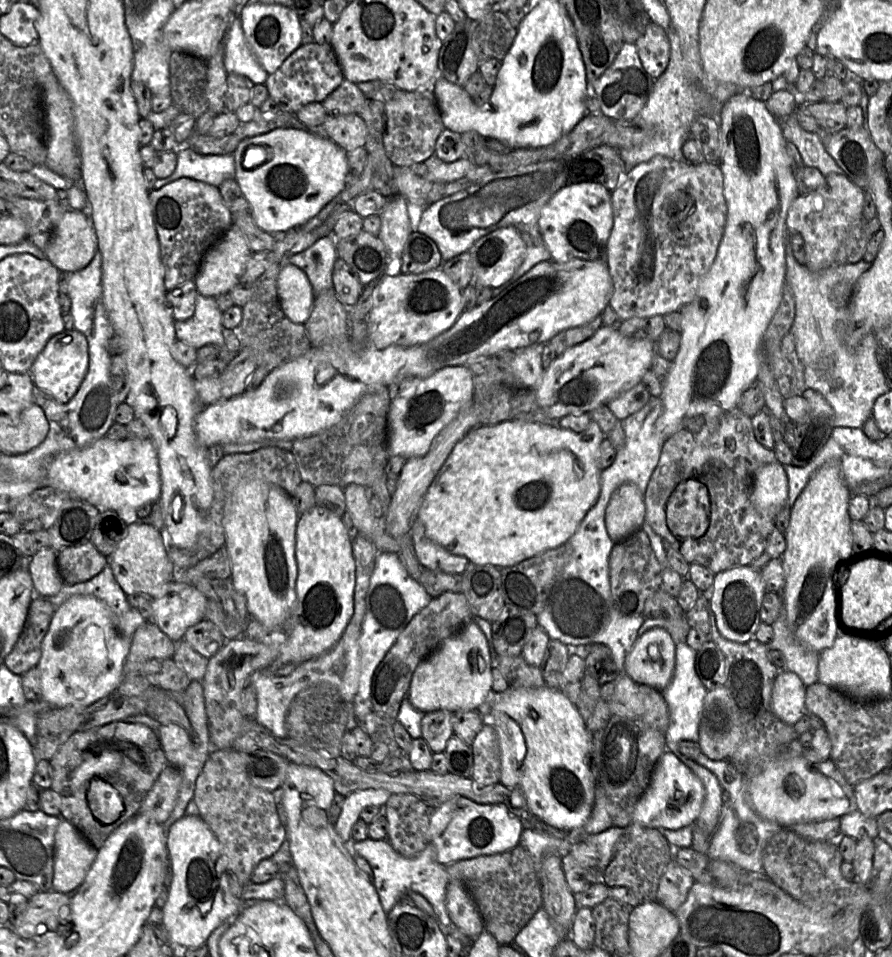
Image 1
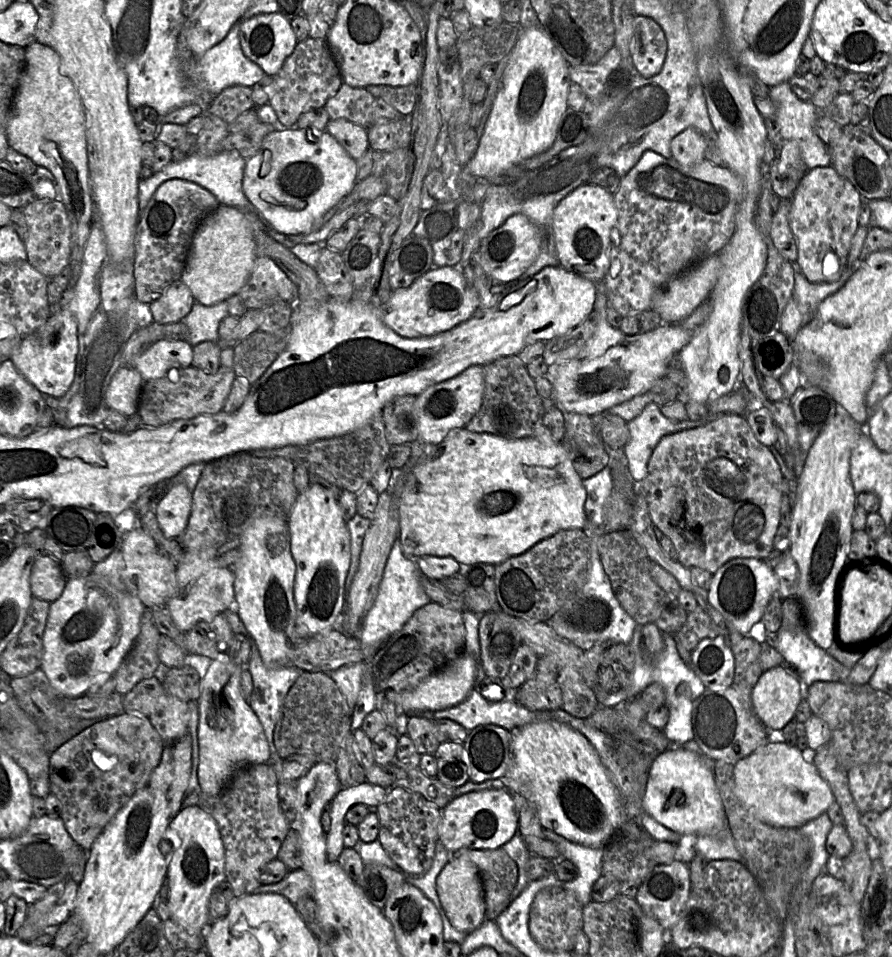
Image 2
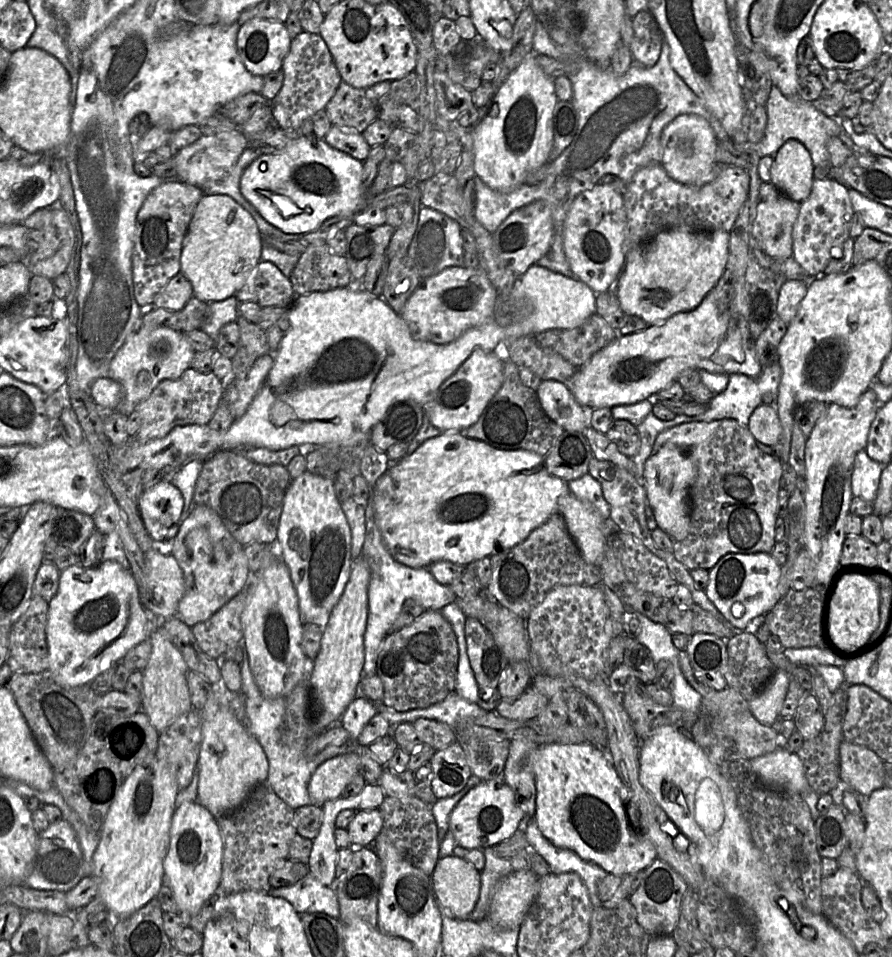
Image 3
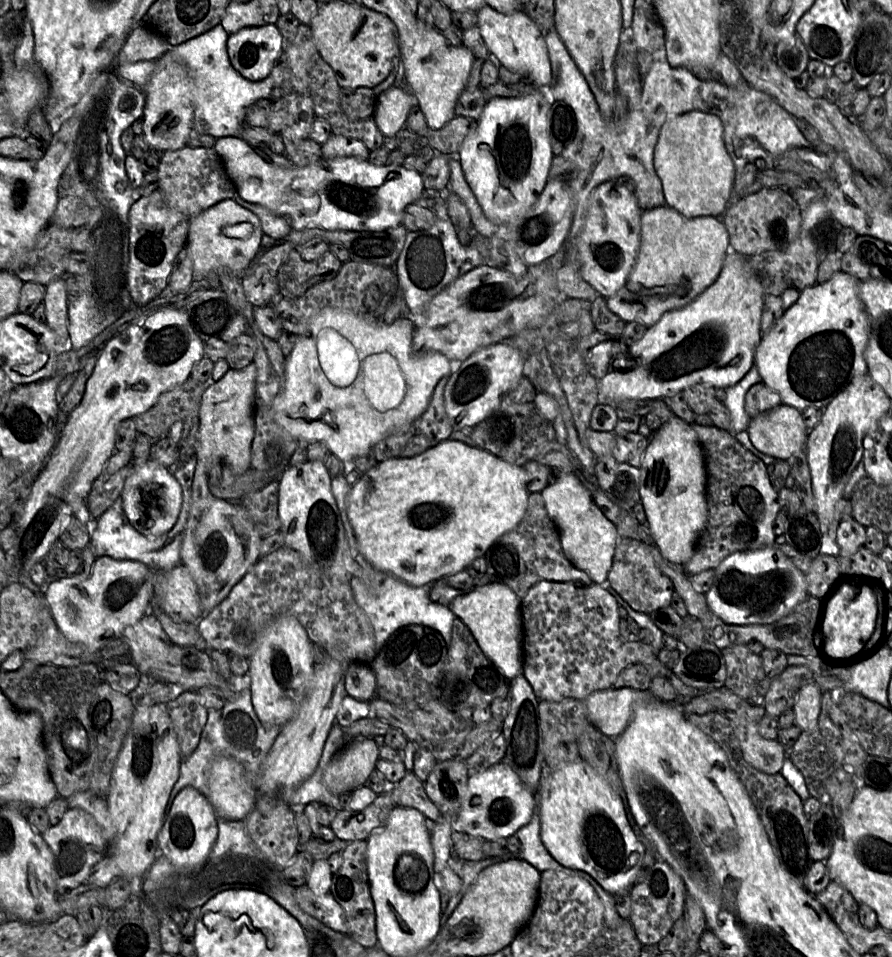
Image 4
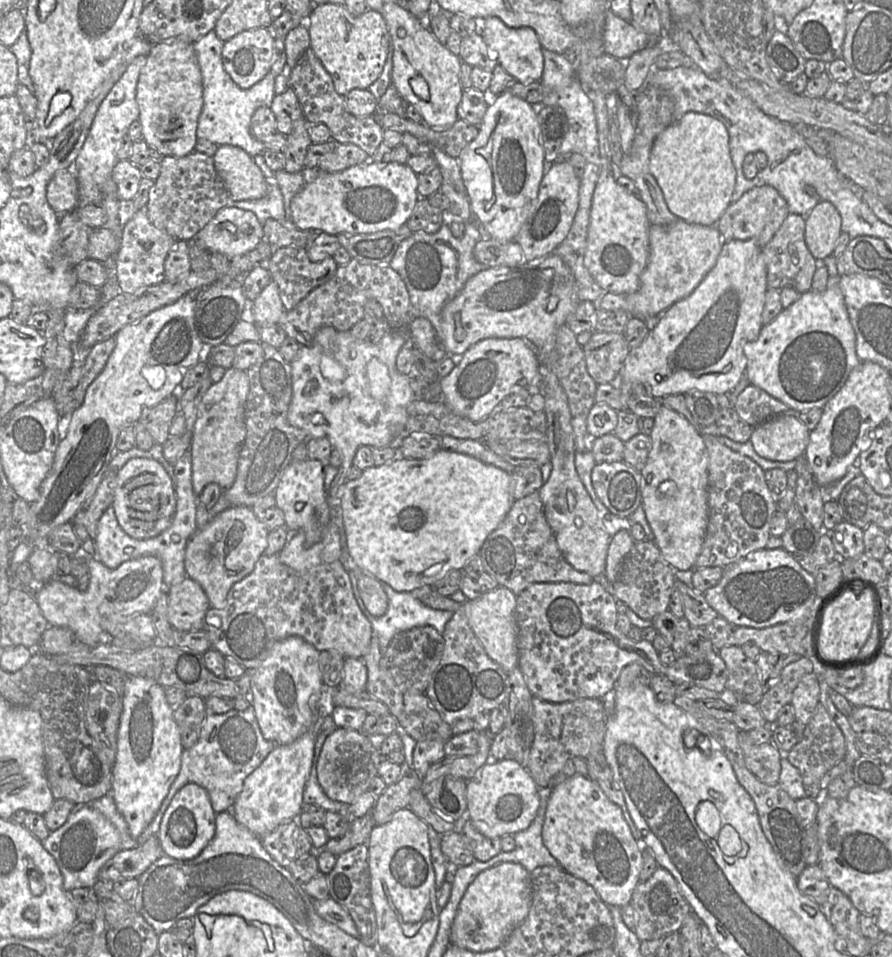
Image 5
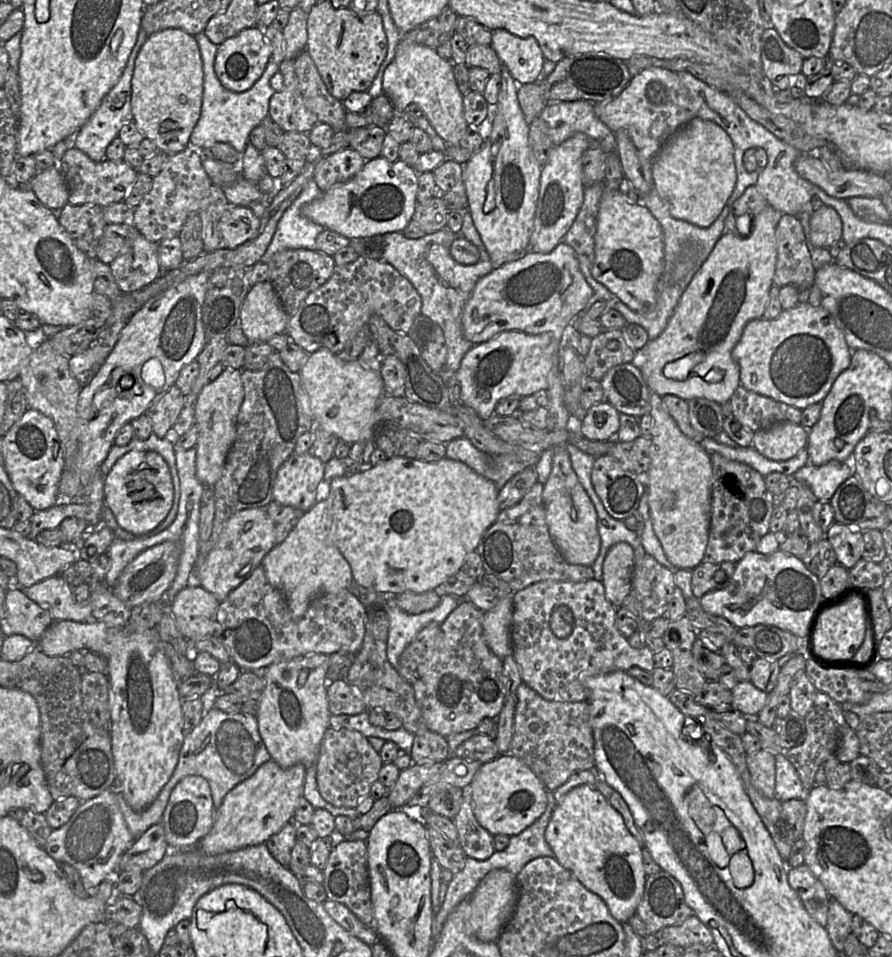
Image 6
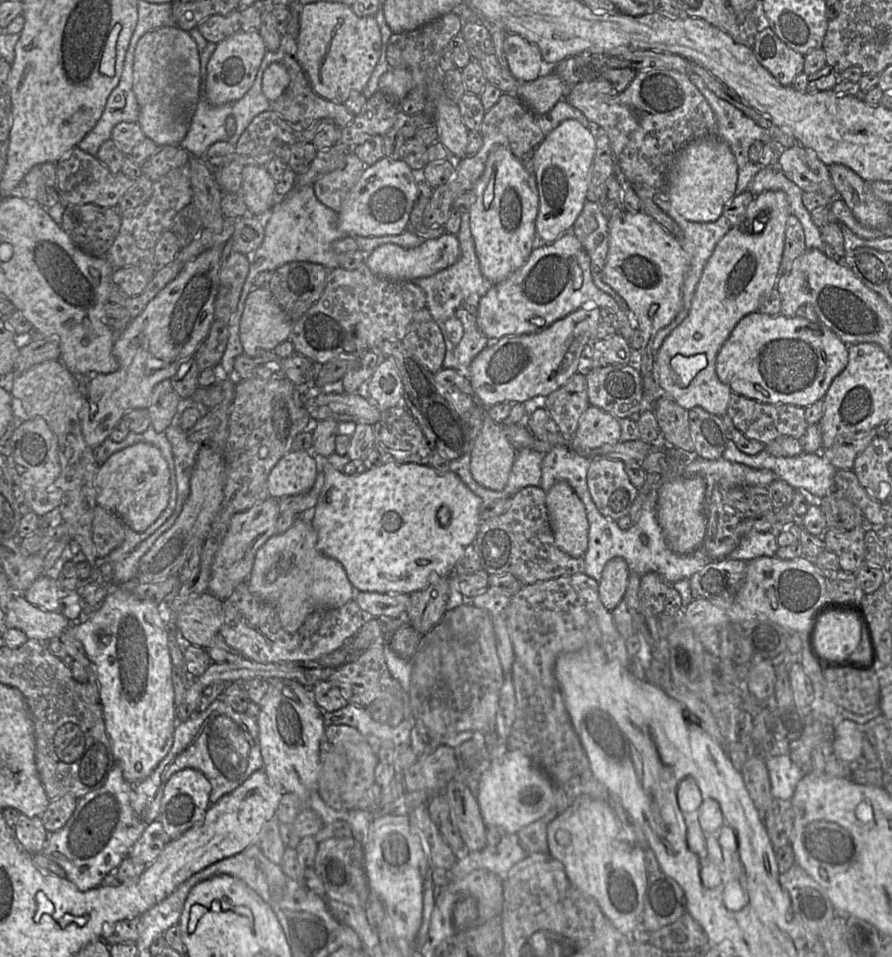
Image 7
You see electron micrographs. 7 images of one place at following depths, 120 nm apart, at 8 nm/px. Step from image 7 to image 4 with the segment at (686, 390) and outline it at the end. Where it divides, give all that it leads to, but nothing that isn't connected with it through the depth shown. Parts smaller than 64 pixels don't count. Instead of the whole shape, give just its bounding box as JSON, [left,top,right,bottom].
[598,251,765,406]

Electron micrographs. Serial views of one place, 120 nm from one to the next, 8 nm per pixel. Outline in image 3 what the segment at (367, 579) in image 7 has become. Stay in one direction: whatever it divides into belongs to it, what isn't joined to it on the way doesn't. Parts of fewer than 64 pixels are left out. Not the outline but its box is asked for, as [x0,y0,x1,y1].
[371,432,570,568]

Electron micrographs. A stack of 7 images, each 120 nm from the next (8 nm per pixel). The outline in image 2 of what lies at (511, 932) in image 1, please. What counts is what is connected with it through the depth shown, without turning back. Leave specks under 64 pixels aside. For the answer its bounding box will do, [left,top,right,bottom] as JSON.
[450,849,518,919]

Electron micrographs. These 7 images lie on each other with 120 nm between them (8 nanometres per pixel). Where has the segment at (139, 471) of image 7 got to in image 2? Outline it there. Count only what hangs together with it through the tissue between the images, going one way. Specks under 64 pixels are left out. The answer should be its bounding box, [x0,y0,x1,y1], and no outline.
[155,484,192,539]

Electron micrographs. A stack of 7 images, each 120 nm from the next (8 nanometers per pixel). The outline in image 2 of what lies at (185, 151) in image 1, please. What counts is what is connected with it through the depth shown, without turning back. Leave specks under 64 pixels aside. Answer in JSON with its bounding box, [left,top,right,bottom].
[138,151,257,212]

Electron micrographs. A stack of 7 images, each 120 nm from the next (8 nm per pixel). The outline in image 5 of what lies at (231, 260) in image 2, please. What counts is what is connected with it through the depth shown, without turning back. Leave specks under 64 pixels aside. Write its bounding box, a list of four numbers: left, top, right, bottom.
[192,206,263,260]

